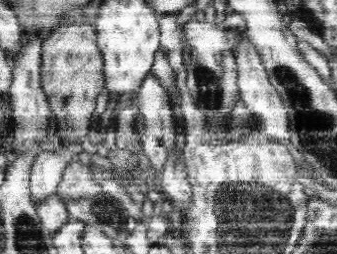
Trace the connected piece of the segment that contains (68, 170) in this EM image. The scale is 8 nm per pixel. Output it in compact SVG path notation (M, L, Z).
M72 161L67 164L62 172L55 196L63 202L67 200L79 200L86 196L95 196L101 192L101 186L91 177L90 167L79 161Z

